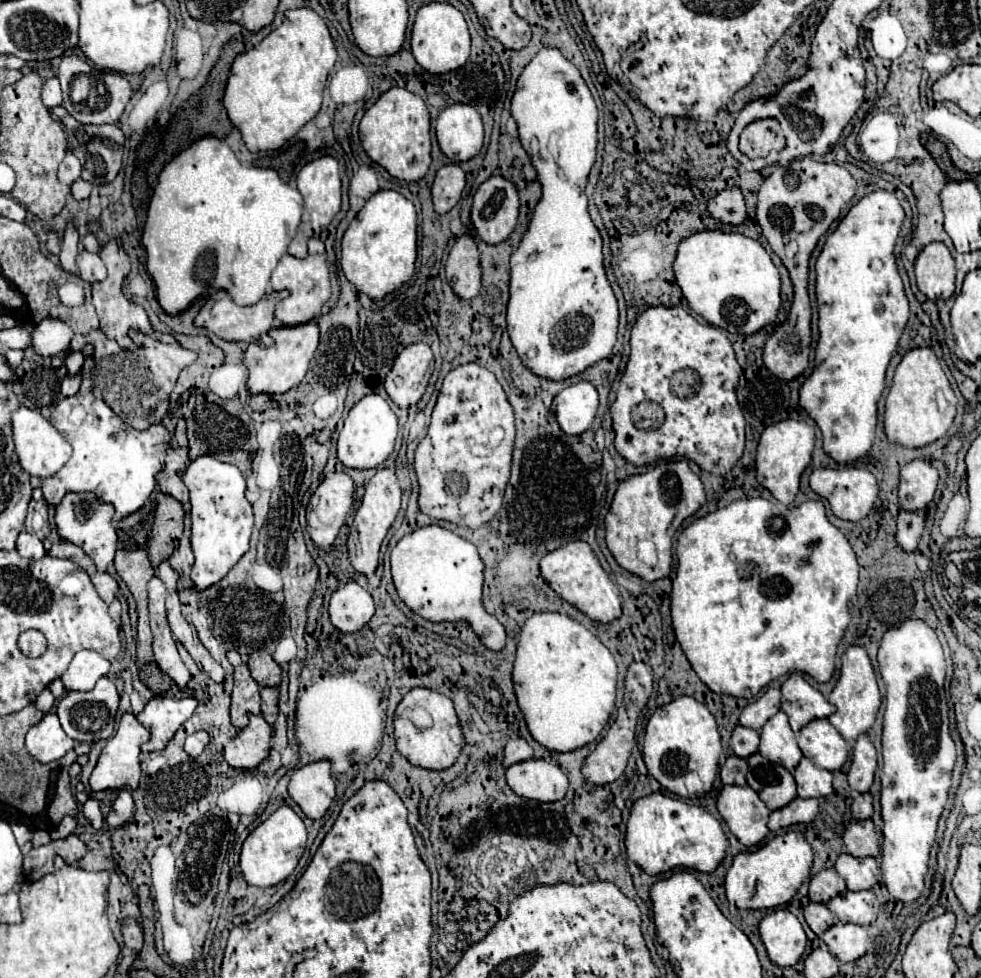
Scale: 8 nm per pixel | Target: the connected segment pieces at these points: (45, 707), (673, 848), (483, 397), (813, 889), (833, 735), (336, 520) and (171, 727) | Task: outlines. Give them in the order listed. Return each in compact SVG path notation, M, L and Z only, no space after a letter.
M45 688L45 690L39 694L39 698L35 700L35 706L37 706L43 714L51 712L51 710L53 710L53 706L55 706L55 698L53 698L53 694Z
M657 792L633 804L627 822L625 846L629 860L651 876L669 872L673 868L691 868L709 874L723 862L727 838L721 824L703 808Z
M475 362L453 368L443 380L427 436L415 450L419 510L471 530L487 524L503 504L511 476L513 440L513 408L497 378Z
M821 870L811 878L809 884L809 900L827 904L833 896L839 896L847 890L843 878L835 870Z
M825 718L809 722L801 730L799 748L803 756L811 758L819 768L825 768L829 772L839 770L849 756L847 742Z
M345 472L327 474L307 504L307 532L313 542L329 550L353 506L353 480Z
M155 696L153 700L149 700L143 712L137 716L137 720L151 732L151 740L142 745L142 751L163 750L177 732L177 728L189 720L195 708L197 708L195 698L173 700L165 696Z

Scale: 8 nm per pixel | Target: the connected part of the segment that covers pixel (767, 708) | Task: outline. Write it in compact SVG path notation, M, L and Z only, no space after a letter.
M769 688L759 700L743 708L739 716L739 724L753 728L755 732L761 732L765 722L779 712L779 700L781 700L781 690Z

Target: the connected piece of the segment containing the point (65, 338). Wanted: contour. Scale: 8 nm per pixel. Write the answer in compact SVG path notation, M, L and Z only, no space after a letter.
M47 318L35 326L31 334L31 348L39 356L55 356L67 350L71 338L73 338L73 330L65 322Z

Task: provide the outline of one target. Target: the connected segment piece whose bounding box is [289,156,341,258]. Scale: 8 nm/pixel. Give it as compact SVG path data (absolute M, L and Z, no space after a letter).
M323 156L305 164L301 172L297 174L297 188L305 200L305 208L303 208L303 220L297 230L297 236L289 244L289 254L303 258L307 252L307 240L319 234L335 218L335 214L341 208L341 180L339 180L337 160L331 156Z

